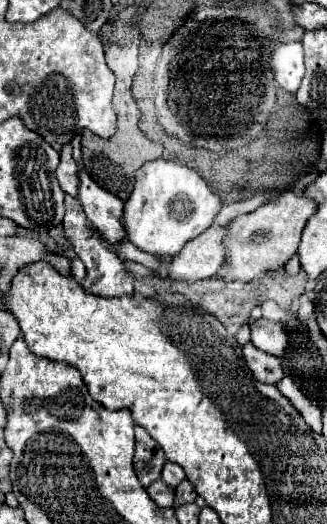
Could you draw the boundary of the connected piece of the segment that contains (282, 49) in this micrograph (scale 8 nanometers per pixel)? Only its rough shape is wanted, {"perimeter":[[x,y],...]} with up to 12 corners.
{"perimeter":[[280,42],[272,52],[276,82],[296,94],[304,78],[300,42]]}

